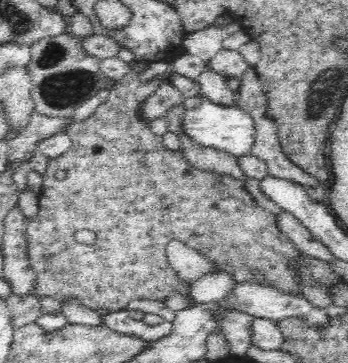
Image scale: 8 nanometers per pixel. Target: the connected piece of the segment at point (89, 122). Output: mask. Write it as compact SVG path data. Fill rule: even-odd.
M135 60L131 71L126 73L119 81L110 83L110 93L107 99L93 113L83 121L71 122L68 125L66 134L72 139L72 145L59 157L49 158L46 173L43 173L43 189L42 195L39 197L39 211L37 214L27 215L27 254L31 260L33 270L37 272L37 288L30 295L36 299L43 297L53 297L60 303L67 299L77 299L81 305L89 307L100 312L115 312L119 309L127 308L127 305L133 299L145 299L154 301L165 301L177 293L182 293L187 297L192 297L191 286L185 285L184 281L175 273L175 270L170 266L166 256L166 247L169 241L177 239L187 244L199 253L207 256L213 261L213 271L211 272L227 272L233 275L237 283L251 282L256 285L269 285L274 289L279 289L283 293L294 293L299 295L298 275L294 269L296 257L302 253L296 248L296 245L287 237L277 225L276 215L269 210L263 209L254 199L246 192L244 182L238 179L233 179L228 175L220 175L212 171L197 169L193 167L183 155L181 149L177 151L169 151L163 145L162 136L155 135L148 126L151 121L145 121L145 118L140 114L140 103L145 101L151 94L157 91L157 87L165 80L162 76L153 77L148 83L142 83L139 75L149 67L149 62ZM82 229L89 229L96 235L96 240L93 244L82 244L75 240L75 233Z

